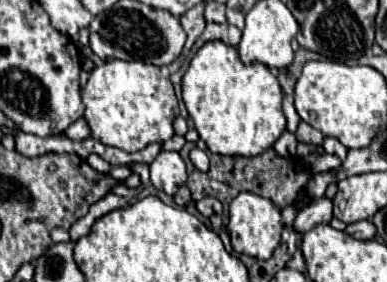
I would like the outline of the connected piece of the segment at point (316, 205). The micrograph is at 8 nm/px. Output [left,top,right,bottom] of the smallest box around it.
[294,196,332,234]

